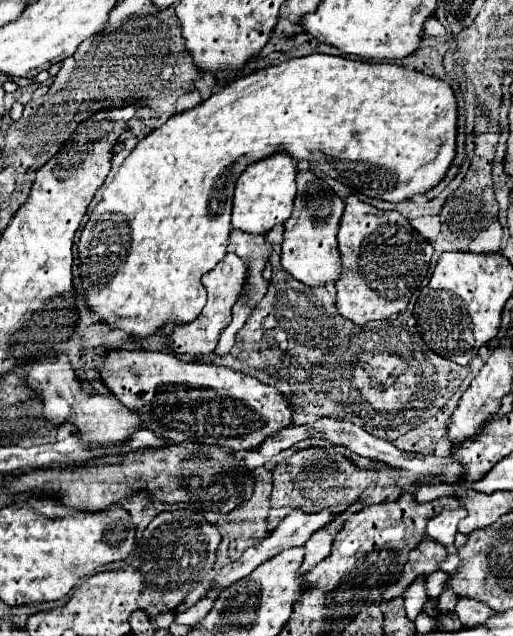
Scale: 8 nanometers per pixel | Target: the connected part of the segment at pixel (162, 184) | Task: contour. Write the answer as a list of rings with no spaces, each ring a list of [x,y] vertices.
[[[307,55],[307,57],[297,57],[291,61],[283,61],[279,65],[261,69],[251,75],[243,75],[219,91],[215,91],[207,101],[201,105],[177,113],[169,117],[159,129],[151,131],[145,139],[137,143],[137,147],[129,153],[113,181],[105,187],[101,201],[97,207],[91,211],[89,221],[81,233],[77,251],[79,251],[79,277],[83,285],[83,295],[89,305],[89,309],[101,317],[105,325],[111,329],[121,329],[129,337],[145,339],[149,335],[155,335],[163,325],[181,325],[181,323],[191,323],[197,319],[201,309],[205,307],[207,293],[205,287],[201,285],[201,277],[209,273],[223,257],[227,255],[227,239],[231,233],[231,203],[233,203],[233,189],[235,181],[245,171],[251,163],[261,161],[277,151],[287,151],[295,159],[305,159],[319,171],[327,173],[329,177],[341,181],[343,185],[367,195],[375,197],[381,201],[407,201],[413,195],[423,195],[429,189],[433,189],[449,171],[453,157],[455,157],[455,137],[457,137],[457,101],[453,95],[453,89],[449,83],[423,75],[415,69],[401,67],[395,63],[369,63],[369,61],[353,61],[347,57],[333,57],[333,55]]]

